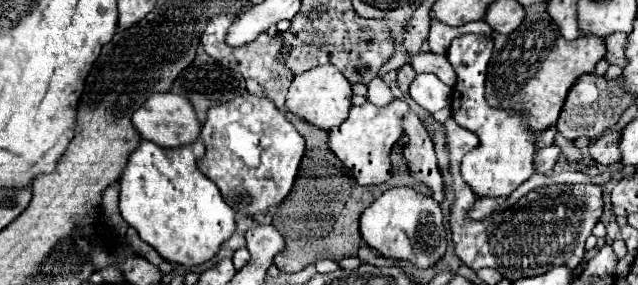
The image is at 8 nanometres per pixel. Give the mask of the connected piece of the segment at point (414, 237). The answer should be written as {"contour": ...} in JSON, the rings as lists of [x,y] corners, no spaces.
{"contour":[[[396,187],[382,193],[360,217],[360,235],[382,257],[410,261],[416,269],[434,267],[446,253],[446,229],[440,205],[412,187]]]}

